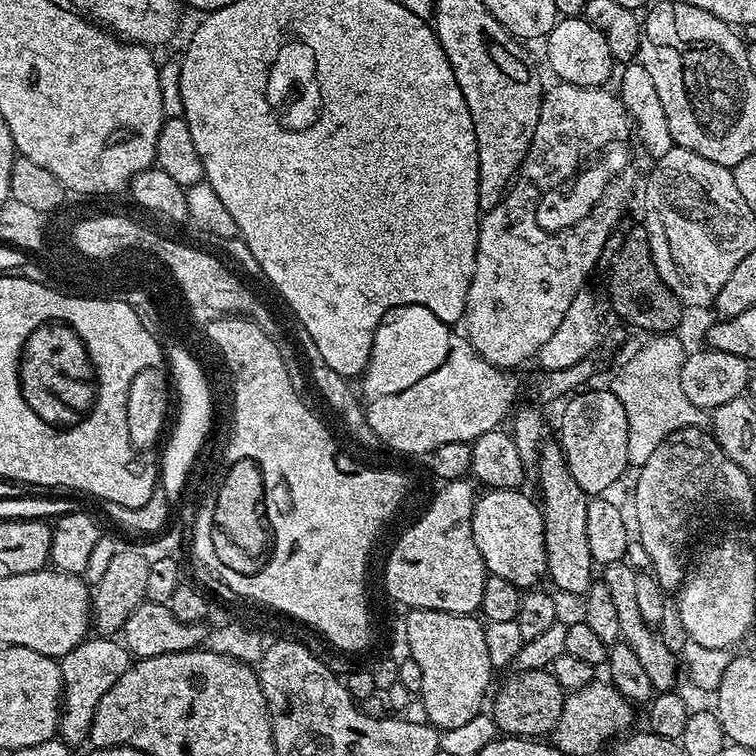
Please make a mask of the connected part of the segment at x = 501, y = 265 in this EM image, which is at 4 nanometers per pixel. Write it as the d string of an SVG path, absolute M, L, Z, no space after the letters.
M513 180L500 204L480 217L474 278L470 282L464 307L463 323L468 324L466 337L469 343L485 362L501 370L519 369L519 364L537 355L541 346L561 325L574 296L586 288L588 272L595 270L596 263L606 252L602 246L576 250L572 254L564 254L562 250L556 252L556 246L550 248L550 244L546 248L546 235L542 234L547 232L540 232L540 228L532 224L532 200L524 200L524 208L516 208L516 196L520 196L520 192L532 192L532 184L528 184L528 180Z

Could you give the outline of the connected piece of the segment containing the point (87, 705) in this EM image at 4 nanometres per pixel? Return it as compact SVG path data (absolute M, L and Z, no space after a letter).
M86 638L81 644L74 646L70 654L59 657L58 663L64 683L58 736L69 746L77 746L76 744L80 743L83 745L88 739L94 710L102 694L106 694L106 690L110 690L110 686L114 686L114 682L118 682L122 674L126 674L130 663L130 653L119 639Z

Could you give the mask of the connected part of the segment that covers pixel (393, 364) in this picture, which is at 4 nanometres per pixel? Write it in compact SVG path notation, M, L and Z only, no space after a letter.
M405 304L393 309L392 317L381 321L375 330L370 358L360 380L361 395L371 402L410 388L446 360L451 335L451 327L424 306Z

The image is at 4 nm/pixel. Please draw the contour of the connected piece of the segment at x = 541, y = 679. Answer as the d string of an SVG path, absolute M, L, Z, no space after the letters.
M546 668L516 672L495 692L490 700L492 720L501 728L504 736L521 738L544 738L556 728L558 718L562 718L562 706L566 695L554 673Z

